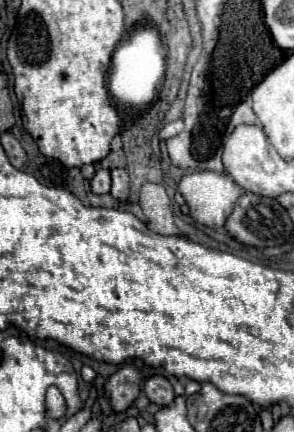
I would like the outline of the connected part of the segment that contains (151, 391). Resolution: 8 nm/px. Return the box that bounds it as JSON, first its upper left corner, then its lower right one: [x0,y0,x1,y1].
[143,375,175,407]

